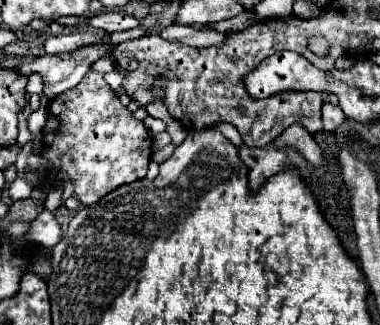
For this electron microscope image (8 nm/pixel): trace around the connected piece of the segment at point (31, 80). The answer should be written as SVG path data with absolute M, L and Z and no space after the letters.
M32 74L28 78L26 91L30 95L33 95L33 94L39 95L41 97L41 99L43 100L43 97L45 97L45 95L43 93L43 81L38 74Z

